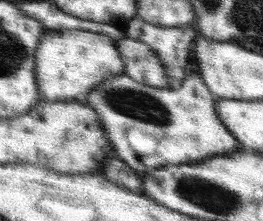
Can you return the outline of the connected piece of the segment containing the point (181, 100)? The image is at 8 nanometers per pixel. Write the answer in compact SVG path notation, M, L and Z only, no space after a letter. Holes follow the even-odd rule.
M190 68L183 82L171 89L147 86L126 74L110 76L80 99L82 98L85 103L95 107L116 156L139 174L155 170L159 166L191 164L212 156L244 150L243 145L225 128L225 123L217 115L215 104L218 97L209 92L201 73L196 69ZM131 128L137 128L141 134L155 138L155 150L149 154L133 150L127 138L127 132Z

